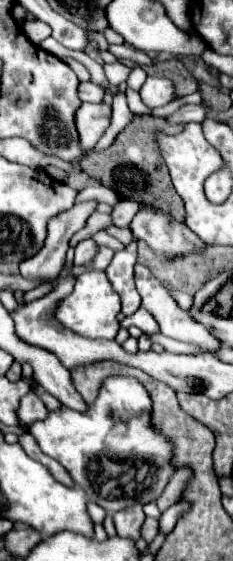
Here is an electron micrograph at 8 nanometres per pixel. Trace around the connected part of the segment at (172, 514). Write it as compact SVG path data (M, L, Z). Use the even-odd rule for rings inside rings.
M182 500L182 502L170 506L166 512L162 512L162 516L160 516L160 532L172 532L172 528L178 522L178 518L184 516L184 512L188 510L188 506L190 504L186 500Z

